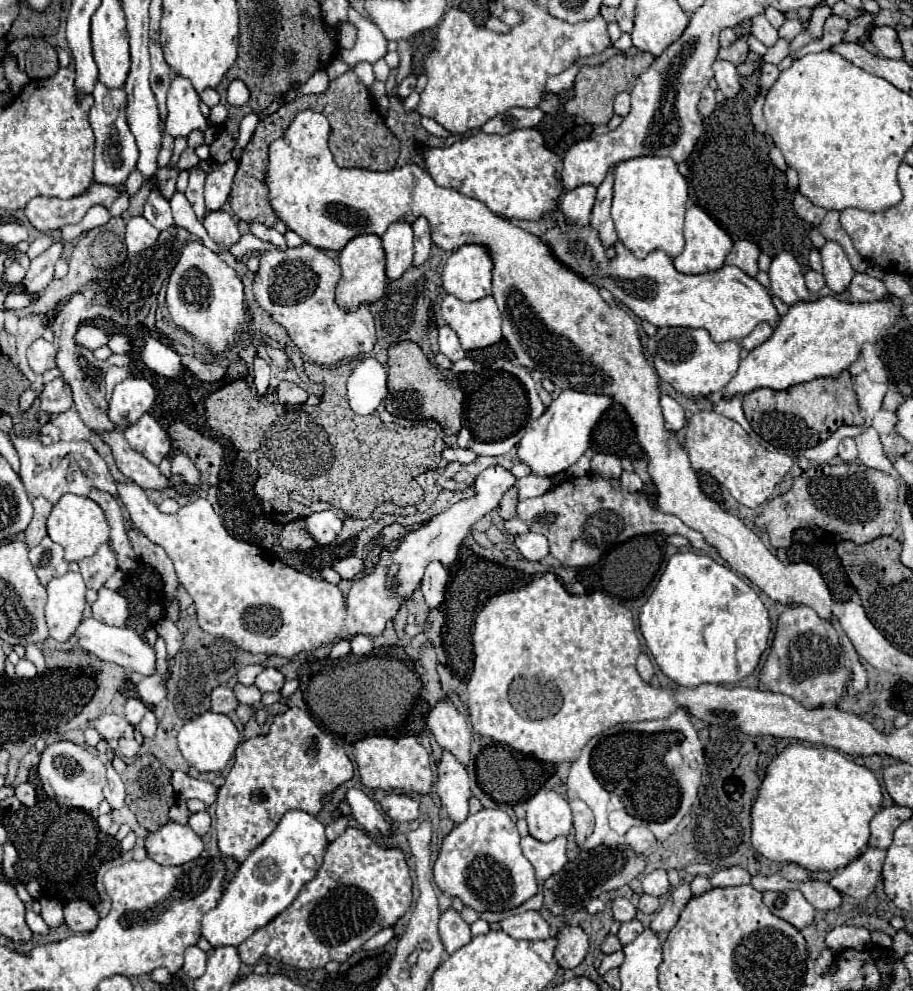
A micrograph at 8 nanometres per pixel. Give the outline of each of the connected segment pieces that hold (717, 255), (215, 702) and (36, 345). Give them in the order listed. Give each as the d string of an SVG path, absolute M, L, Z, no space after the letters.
M689 206L685 214L685 248L673 264L683 274L713 272L725 264L731 246L731 238L699 206Z
M217 686L211 694L211 710L213 712L221 712L221 714L227 714L231 710L237 708L237 698L235 698L235 692L227 686Z
M39 338L29 346L27 360L35 374L43 374L45 370L55 368L55 346L51 342Z

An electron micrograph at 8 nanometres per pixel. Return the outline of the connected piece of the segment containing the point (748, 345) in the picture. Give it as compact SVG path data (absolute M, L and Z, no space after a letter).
M763 322L763 324L759 324L759 326L749 334L749 336L745 336L741 344L743 344L745 350L753 350L753 348L757 348L759 344L763 344L765 340L769 340L771 334L773 334L773 328L771 328L769 324Z

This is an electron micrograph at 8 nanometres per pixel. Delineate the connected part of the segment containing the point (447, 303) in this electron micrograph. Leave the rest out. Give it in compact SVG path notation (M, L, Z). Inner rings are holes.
M445 296L441 304L443 320L455 330L463 350L479 350L501 340L501 312L493 296L463 302L455 296Z

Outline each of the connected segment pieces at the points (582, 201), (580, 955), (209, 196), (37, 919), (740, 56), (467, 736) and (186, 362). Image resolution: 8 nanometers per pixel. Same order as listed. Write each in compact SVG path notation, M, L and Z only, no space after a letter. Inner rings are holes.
M579 186L565 192L561 200L561 212L565 218L577 226L587 226L591 220L591 206L595 202L595 186Z
M565 926L557 934L555 960L561 968L575 968L587 954L587 934L579 926Z
M229 160L229 162L221 164L219 170L207 174L207 180L205 180L205 206L207 206L209 212L211 210L221 210L221 206L229 198L231 182L233 182L235 172L237 172L237 162Z
M27 912L27 924L35 934L49 934L49 926L43 922L43 918L35 912Z
M739 38L739 40L735 40L729 48L721 48L719 54L717 54L717 58L719 58L719 60L729 60L729 62L733 62L735 66L739 66L739 64L745 62L747 54L749 54L747 38Z
M451 700L439 702L429 718L427 726L431 728L437 744L443 750L449 750L463 766L469 762L469 746L471 746L471 730L467 728L467 720Z
M183 356L183 366L189 368L203 382L217 382L225 376L225 370L219 364L205 364L195 356Z

